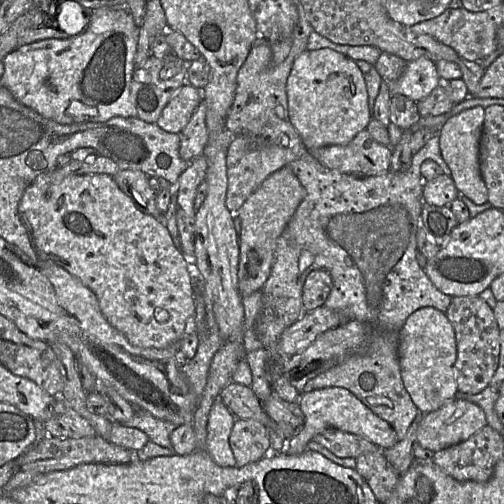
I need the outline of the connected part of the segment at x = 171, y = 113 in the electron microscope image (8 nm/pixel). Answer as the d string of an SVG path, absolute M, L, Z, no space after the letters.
M189 83L183 84L171 96L169 102L164 107L159 119L157 120L156 125L167 132L180 134L190 121L193 112L201 100L204 100L203 96L204 90L200 91Z

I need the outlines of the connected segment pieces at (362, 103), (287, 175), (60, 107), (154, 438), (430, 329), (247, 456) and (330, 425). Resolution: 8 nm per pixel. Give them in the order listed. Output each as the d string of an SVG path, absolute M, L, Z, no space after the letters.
M329 48L305 50L293 62L286 84L290 121L307 150L348 144L371 120L364 74L349 57Z
M285 166L270 175L244 202L238 211L241 220L239 235L238 289L242 297L261 290L267 281L275 258L277 241L305 197L305 190L293 171Z
M102 6L93 10L83 8L82 24L78 28L67 29L67 38L48 38L30 44L16 47L8 53L2 60L4 73L1 78L2 84L12 93L12 95L23 105L33 109L45 118L51 119L60 124L73 124L83 122L106 122L113 117L137 117L137 110L130 98L130 89L133 73L135 70L135 54L137 51L139 27L136 25L133 16L126 6Z
M136 408L133 417L124 425L142 430L147 434L150 441L162 447L172 449L170 436L177 427L175 424L158 419L146 410Z
M423 307L413 312L400 332L399 363L402 382L421 414L435 411L458 397L455 332L444 312Z
M236 418L229 444L236 459L236 467L243 467L269 454L273 441L269 429L262 423Z
M328 387L301 393L299 405L304 413L305 422L293 437L284 442L286 446L279 450L286 454L299 455L308 450L307 444L313 437L327 429L338 429L358 435L384 450L393 447L398 442L392 426L373 413L354 394L345 388Z

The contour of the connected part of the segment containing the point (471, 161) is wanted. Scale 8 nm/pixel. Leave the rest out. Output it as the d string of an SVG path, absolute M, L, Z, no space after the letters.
M475 106L450 117L437 132L443 159L460 194L477 205L488 202L488 190L480 170L479 146L484 122L484 108Z

